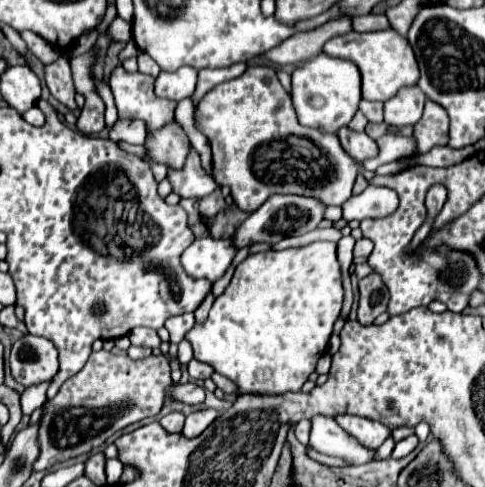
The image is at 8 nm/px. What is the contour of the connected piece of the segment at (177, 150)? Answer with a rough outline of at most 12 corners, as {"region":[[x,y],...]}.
{"region":[[178,122],[150,134],[154,162],[180,168],[190,150]]}

